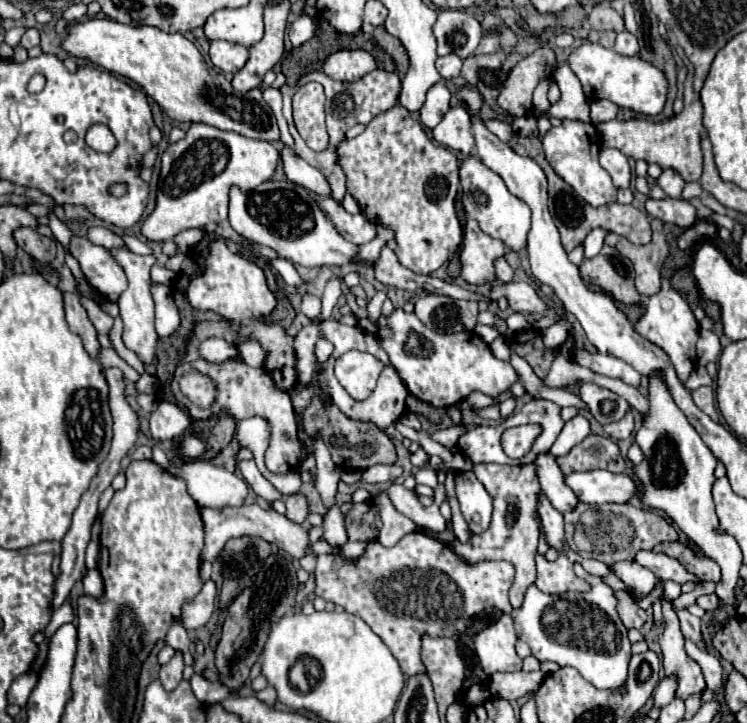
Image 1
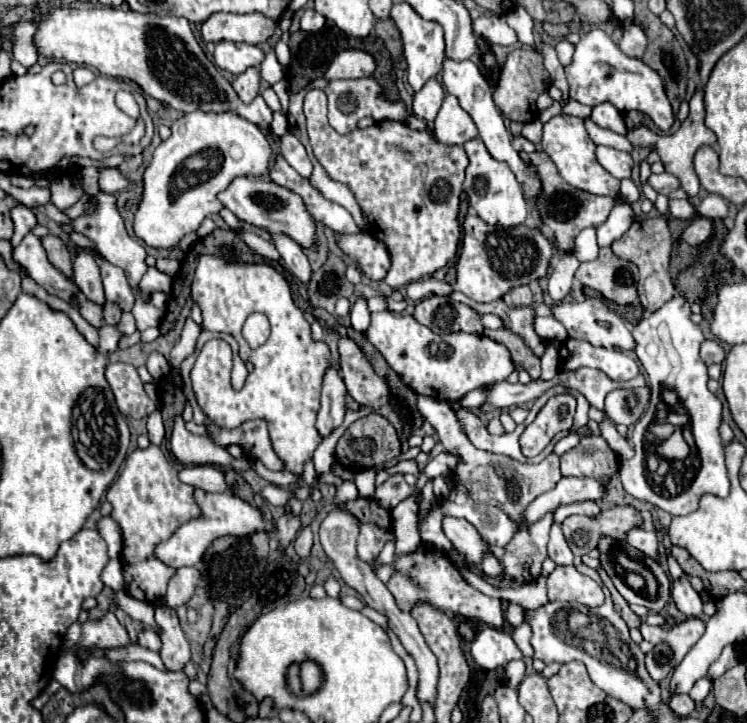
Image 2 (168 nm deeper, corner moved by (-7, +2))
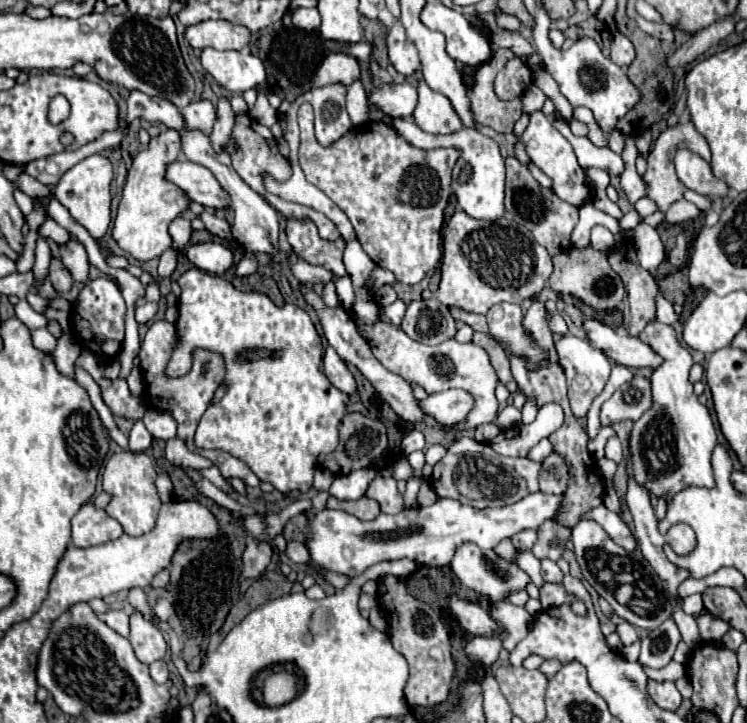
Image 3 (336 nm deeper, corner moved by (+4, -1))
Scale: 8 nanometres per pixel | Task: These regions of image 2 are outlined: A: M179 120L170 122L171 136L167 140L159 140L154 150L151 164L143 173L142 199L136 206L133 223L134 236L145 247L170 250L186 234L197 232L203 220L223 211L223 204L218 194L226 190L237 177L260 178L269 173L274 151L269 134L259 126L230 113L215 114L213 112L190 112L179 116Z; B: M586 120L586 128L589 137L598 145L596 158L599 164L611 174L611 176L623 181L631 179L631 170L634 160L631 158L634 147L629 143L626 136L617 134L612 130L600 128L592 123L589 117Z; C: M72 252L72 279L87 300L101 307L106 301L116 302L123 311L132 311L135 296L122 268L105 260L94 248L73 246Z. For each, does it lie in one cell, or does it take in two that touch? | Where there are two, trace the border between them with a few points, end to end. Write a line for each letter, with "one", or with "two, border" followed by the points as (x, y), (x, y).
A: one
B: two, border (598, 145), (608, 145), (630, 153)
C: two, border (74, 254), (78, 251), (87, 251), (92, 256), (99, 269), (104, 298), (106, 300)

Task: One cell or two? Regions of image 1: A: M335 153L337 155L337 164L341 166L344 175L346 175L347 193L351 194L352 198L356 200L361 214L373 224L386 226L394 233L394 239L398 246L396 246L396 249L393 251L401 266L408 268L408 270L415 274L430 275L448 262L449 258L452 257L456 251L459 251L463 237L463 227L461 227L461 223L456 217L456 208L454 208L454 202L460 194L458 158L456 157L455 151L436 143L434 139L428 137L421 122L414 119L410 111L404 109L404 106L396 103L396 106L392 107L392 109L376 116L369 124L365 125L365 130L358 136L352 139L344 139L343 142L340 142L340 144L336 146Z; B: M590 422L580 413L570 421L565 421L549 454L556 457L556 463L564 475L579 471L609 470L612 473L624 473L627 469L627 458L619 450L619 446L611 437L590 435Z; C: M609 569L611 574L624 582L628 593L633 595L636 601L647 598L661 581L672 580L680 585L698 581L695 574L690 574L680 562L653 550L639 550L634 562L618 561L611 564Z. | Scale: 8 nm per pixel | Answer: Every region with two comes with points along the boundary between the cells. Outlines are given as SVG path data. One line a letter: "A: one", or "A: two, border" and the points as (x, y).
A: one
B: two, border (589, 435), (566, 453), (556, 457)
C: two, border (634, 562), (647, 567), (658, 582)

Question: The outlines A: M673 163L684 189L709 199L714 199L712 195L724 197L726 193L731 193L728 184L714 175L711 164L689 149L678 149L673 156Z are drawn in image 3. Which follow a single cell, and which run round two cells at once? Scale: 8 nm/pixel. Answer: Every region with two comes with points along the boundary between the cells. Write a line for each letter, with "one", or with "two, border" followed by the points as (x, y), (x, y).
A: one

